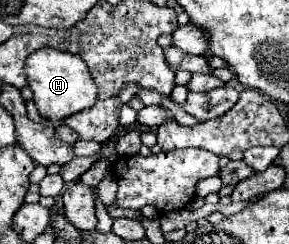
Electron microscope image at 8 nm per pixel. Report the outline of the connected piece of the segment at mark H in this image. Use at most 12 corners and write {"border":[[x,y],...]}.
{"border":[[38,50],[26,76],[54,128],[90,108],[98,88],[86,62]]}

